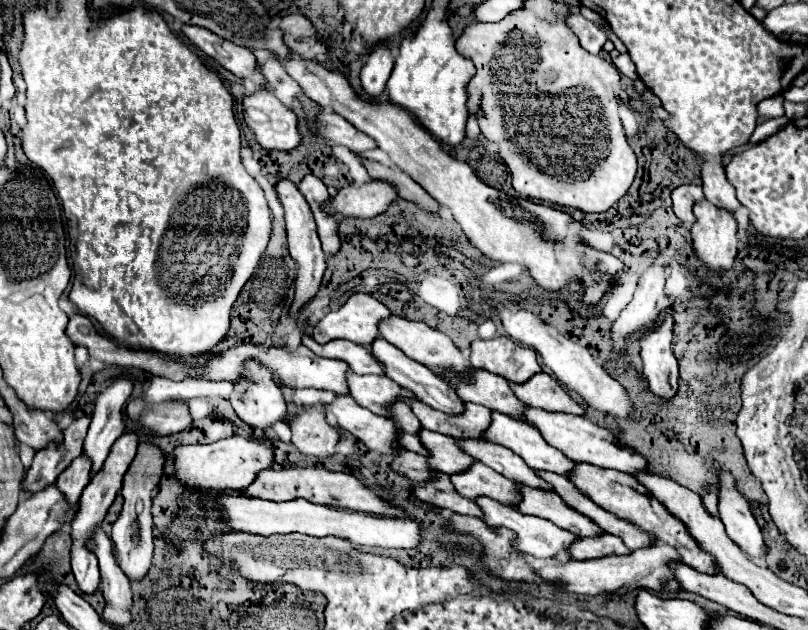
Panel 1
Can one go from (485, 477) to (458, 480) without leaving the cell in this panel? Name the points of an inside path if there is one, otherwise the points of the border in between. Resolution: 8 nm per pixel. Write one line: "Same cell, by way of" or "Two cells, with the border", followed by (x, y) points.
Same cell, by way of (482, 471)

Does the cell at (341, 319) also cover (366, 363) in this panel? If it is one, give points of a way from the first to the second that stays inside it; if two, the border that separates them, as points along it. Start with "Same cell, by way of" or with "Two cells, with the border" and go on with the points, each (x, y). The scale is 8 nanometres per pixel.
Two cells, with the border (313, 337), (318, 344), (323, 345), (330, 343), (332, 340), (344, 339), (361, 344), (362, 346), (371, 347)

